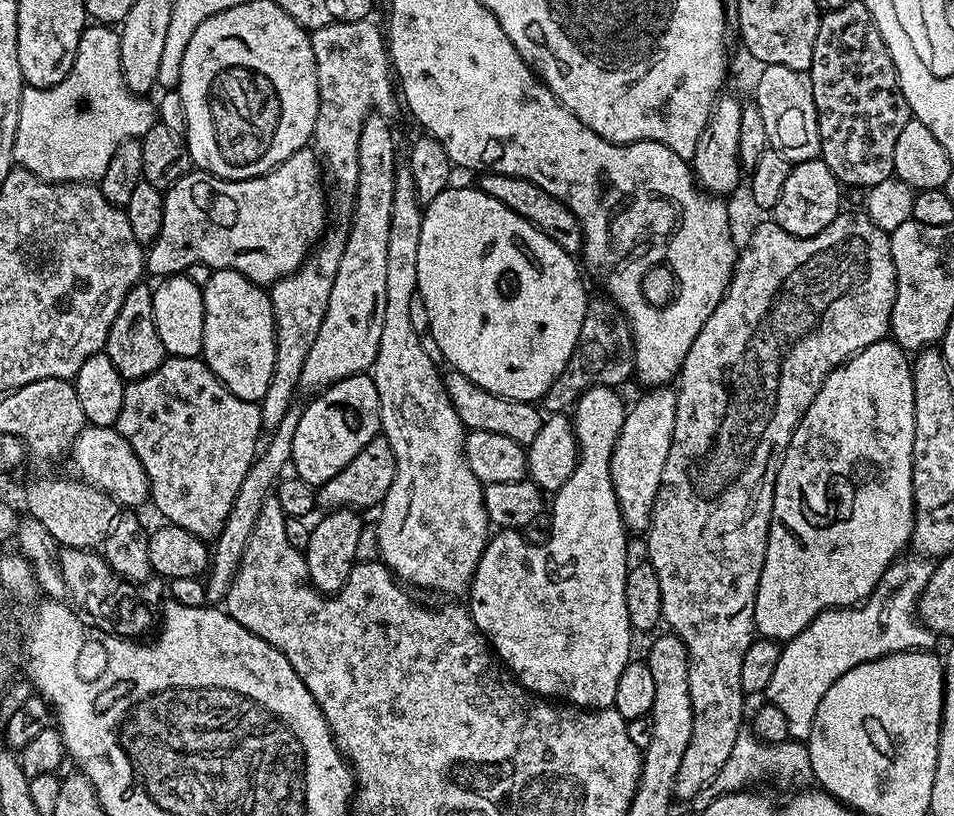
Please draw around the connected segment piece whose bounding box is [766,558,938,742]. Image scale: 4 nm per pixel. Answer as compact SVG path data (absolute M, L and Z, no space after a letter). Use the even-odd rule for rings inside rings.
M928 558L904 559L892 561L872 595L859 606L828 608L816 616L806 630L781 647L766 696L786 714L788 735L792 740L807 741L822 694L826 694L826 690L830 690L846 670L854 670L854 666L895 652L935 649L932 647L938 640L937 633L918 615L918 601L926 582L932 577L933 561Z

